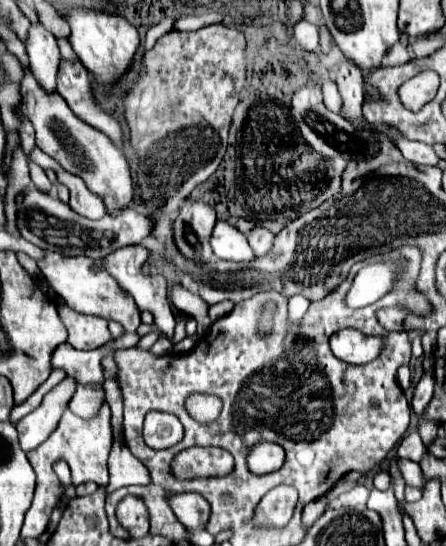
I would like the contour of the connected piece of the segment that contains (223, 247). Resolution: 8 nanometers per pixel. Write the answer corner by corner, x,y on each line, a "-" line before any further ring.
216,224
212,230
210,246
212,246
214,254
222,260
242,262
242,260
254,258
252,248
248,246
246,234
238,232
232,224

